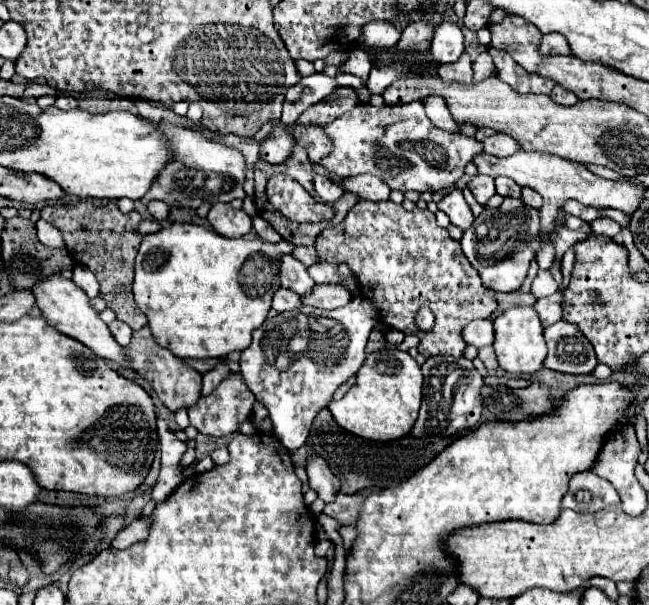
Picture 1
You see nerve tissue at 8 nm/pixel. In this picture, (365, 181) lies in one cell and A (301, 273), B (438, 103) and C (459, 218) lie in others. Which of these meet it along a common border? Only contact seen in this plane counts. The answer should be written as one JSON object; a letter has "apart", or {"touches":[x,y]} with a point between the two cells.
{"A":"apart","B":"apart","C":"apart"}

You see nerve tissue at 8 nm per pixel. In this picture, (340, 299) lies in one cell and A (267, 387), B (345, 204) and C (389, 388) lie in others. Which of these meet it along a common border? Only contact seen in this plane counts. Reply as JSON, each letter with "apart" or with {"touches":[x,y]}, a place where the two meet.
{"A":{"touches":[329,309]},"B":"apart","C":"apart"}

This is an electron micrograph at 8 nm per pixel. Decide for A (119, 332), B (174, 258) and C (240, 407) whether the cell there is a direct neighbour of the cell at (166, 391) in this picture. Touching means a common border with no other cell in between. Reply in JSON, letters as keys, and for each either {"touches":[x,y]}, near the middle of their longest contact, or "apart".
{"A":{"touches":[130,339]},"B":{"touches":[161,345]},"C":{"touches":[195,402]}}

